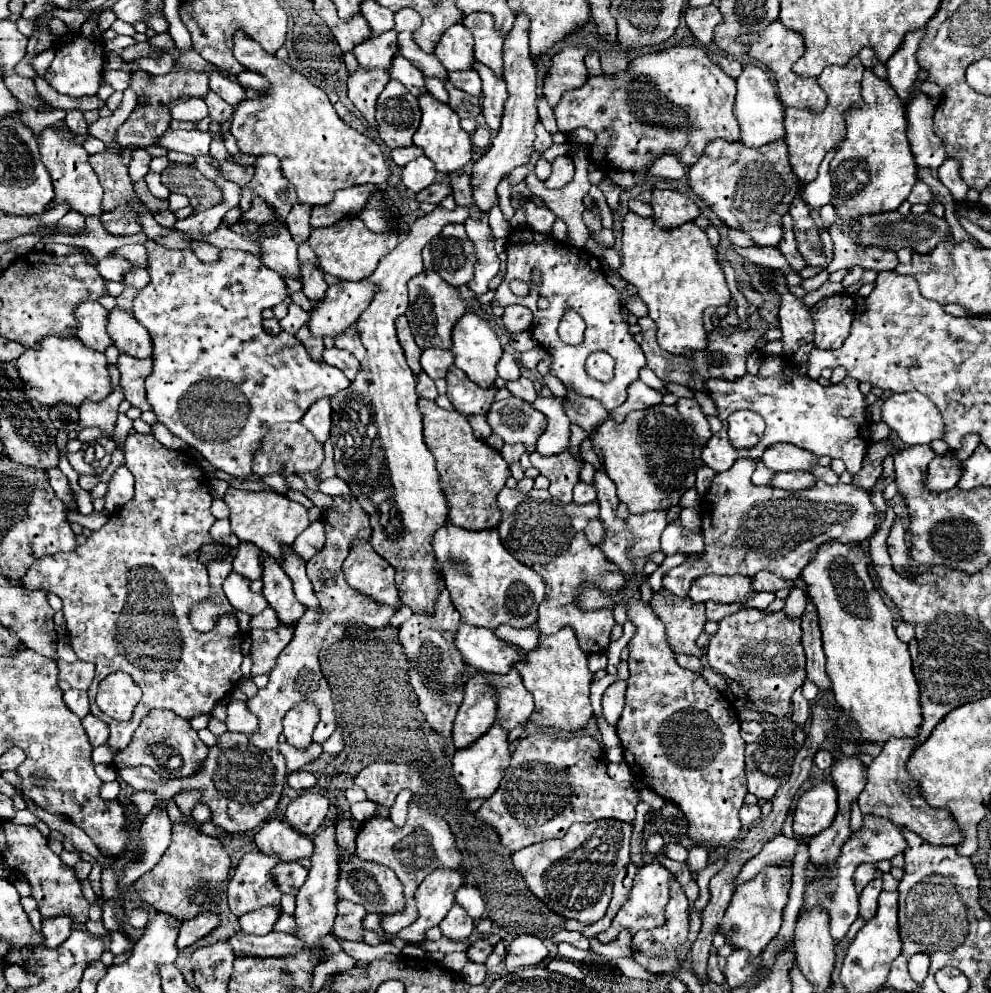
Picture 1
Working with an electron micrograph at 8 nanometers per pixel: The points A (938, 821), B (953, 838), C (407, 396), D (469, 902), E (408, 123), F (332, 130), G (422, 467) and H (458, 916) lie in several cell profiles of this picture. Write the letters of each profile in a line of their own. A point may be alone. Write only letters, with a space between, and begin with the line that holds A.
A B
C G
D
E
F
H

